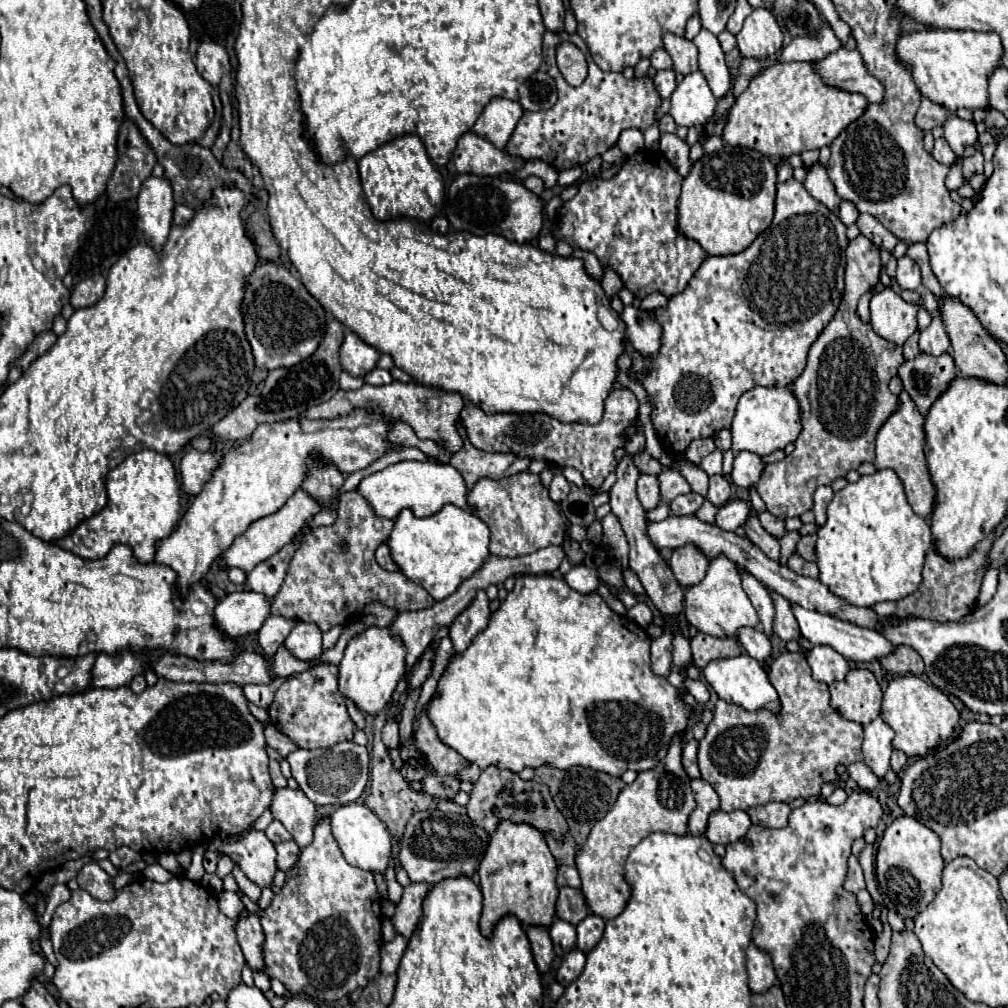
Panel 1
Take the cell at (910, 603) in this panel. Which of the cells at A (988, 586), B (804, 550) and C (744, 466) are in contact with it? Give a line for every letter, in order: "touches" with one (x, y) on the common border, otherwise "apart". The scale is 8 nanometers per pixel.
A: touches (979, 588)
B: apart
C: apart

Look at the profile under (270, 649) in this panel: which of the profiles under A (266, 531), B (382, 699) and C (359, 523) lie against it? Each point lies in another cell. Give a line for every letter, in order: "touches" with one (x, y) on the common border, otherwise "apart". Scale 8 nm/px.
A: apart
B: apart
C: touches (283, 617)

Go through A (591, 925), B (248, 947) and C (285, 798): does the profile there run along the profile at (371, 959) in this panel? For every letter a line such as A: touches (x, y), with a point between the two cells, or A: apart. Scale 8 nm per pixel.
A: apart
B: touches (262, 943)
C: touches (312, 839)

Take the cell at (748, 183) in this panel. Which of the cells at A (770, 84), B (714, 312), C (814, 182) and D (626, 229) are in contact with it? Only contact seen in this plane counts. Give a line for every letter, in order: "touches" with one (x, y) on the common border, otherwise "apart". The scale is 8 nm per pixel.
A: touches (751, 149)
B: touches (758, 235)
C: apart
D: touches (678, 225)

